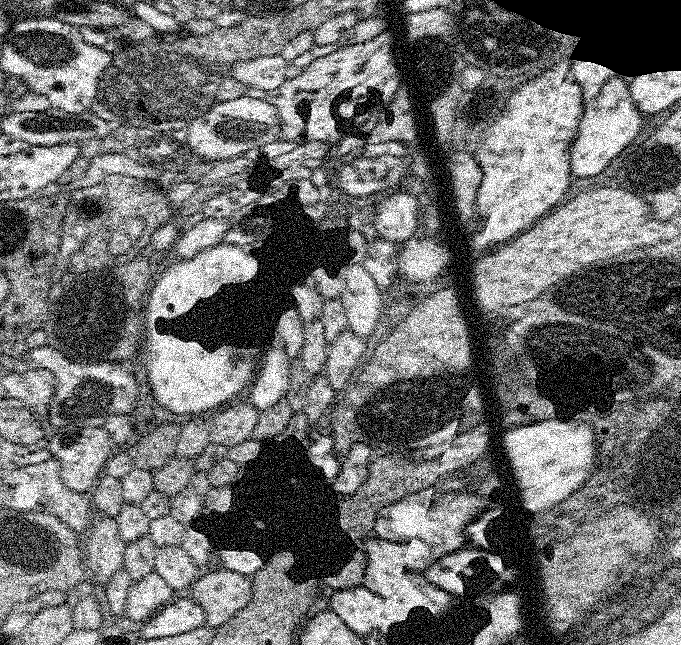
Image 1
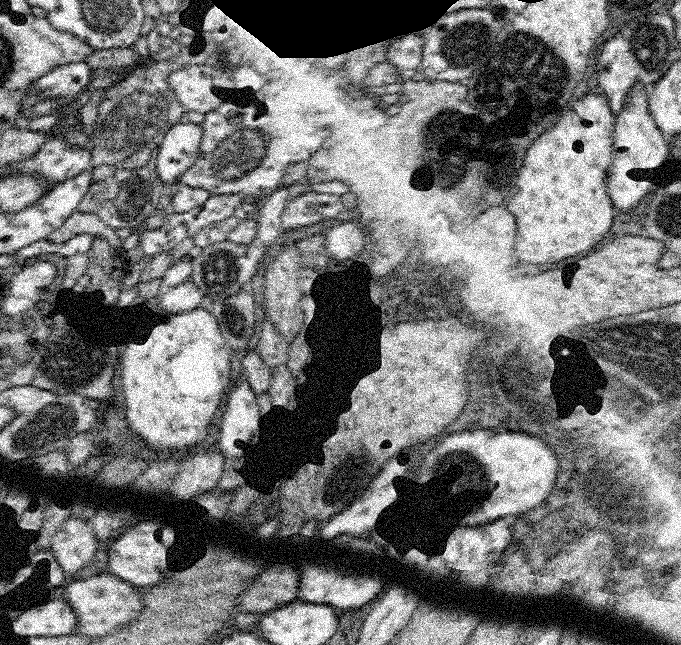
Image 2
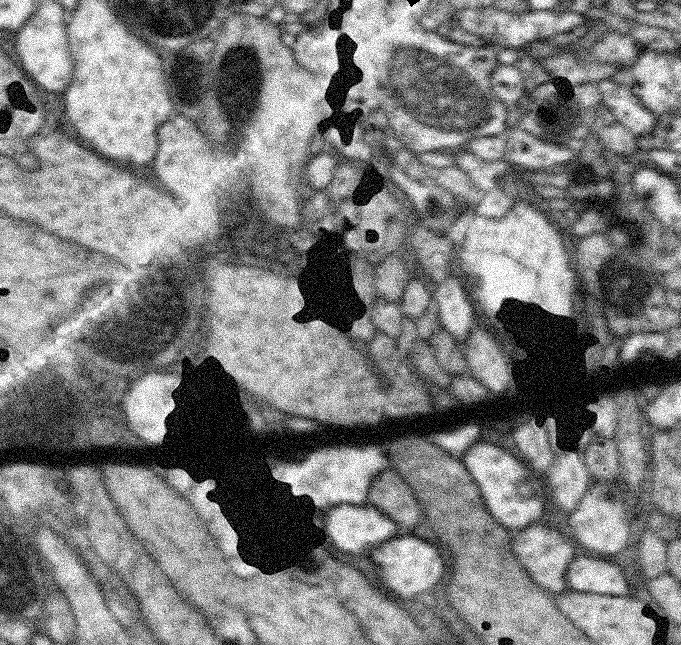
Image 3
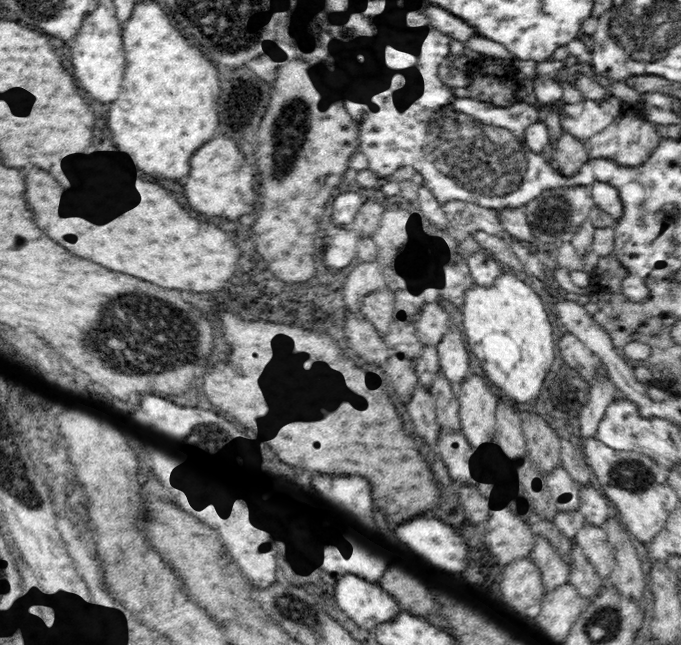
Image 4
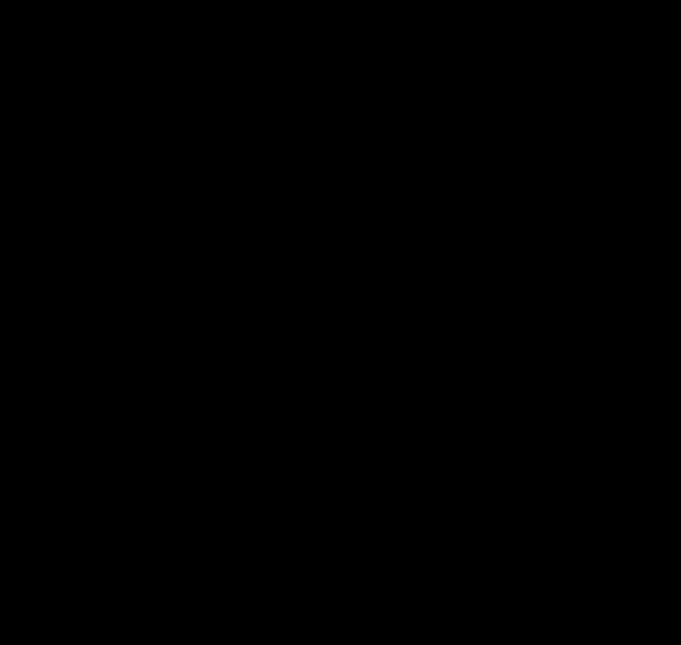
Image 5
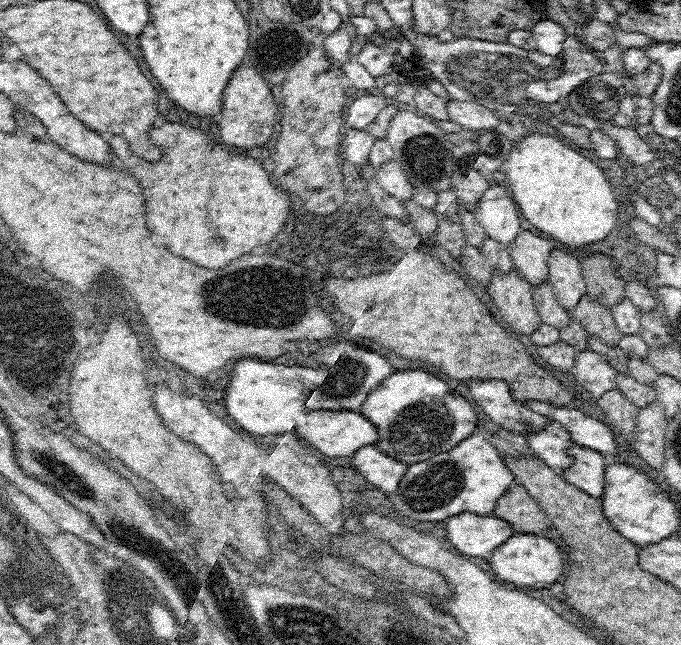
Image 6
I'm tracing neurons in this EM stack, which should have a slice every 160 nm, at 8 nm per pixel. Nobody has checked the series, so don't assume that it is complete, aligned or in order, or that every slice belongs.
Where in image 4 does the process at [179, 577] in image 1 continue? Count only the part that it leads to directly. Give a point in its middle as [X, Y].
[558, 616]

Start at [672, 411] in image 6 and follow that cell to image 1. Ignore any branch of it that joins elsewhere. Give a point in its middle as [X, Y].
[132, 523]

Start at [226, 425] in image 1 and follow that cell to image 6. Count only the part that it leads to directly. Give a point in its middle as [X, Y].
[529, 253]

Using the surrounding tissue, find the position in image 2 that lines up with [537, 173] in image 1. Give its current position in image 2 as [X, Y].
[582, 212]

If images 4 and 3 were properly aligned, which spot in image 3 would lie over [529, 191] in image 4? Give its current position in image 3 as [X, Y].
[514, 127]

